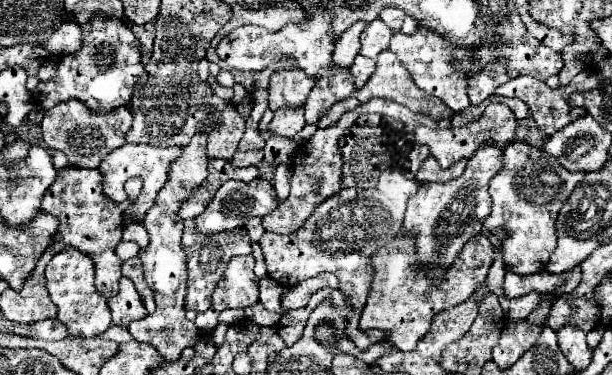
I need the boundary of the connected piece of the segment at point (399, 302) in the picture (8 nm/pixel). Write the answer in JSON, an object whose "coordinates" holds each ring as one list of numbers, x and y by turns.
{"coordinates":[[400,232,400,238,390,240,378,252,370,258,370,266,374,268,374,278,368,292,366,308,360,316,360,330,384,330,384,342,394,344,402,352,410,352,416,348,416,344,422,340,422,336,428,332,432,318,452,308,458,302,464,302,472,296,474,288,484,282,494,258,494,246,486,236,478,236,476,240,468,240,462,248,462,252,456,256,456,260,446,268,446,276,438,288,428,282,426,276,412,272,412,276,406,276,406,270,426,270,426,264,416,260,414,250,414,234,412,232]]}

